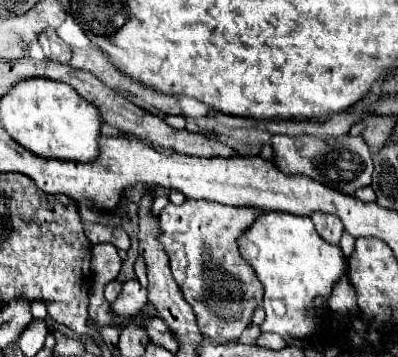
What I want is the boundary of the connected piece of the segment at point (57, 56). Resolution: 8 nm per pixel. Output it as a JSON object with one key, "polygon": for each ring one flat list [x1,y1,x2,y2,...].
{"polygon":[[45,28,45,32,41,32,39,44,45,52,45,58,61,64,67,64,71,60,71,48,57,36,53,28]]}

